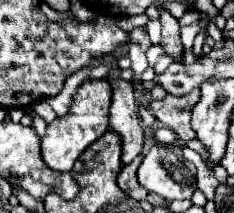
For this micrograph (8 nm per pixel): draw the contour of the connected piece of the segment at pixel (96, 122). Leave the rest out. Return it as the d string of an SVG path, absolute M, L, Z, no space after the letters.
M105 79L85 81L83 85L79 85L77 93L73 95L69 113L63 117L55 117L47 125L47 133L41 137L41 157L45 165L59 173L71 171L79 155L109 129L109 121L107 121L109 105L111 105L111 85Z

